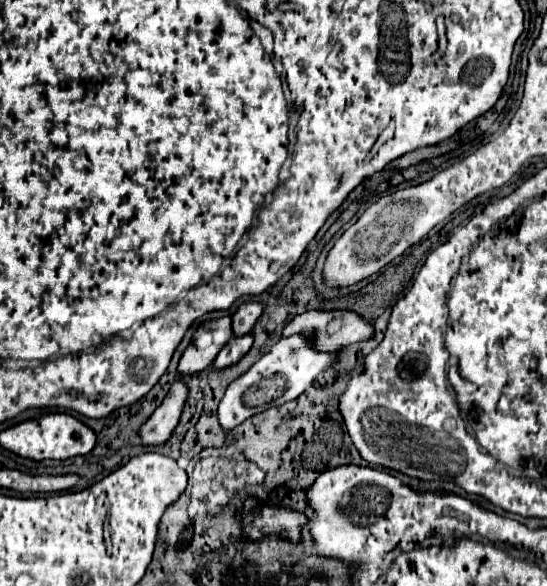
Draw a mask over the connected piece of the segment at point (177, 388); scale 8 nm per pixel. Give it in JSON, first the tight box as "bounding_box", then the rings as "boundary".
{"bounding_box":[138,378,188,446],"boundary":[[[176,378],[176,384],[172,384],[160,408],[156,408],[156,412],[146,420],[144,428],[140,428],[138,436],[142,446],[162,446],[168,442],[180,420],[180,412],[184,406],[184,392],[188,392],[188,388],[184,388],[184,382]]]}

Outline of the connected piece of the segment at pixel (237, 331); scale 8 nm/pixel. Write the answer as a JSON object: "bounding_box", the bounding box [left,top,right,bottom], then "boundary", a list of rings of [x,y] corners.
{"bounding_box":[232,302,262,336],"boundary":[[[246,302],[238,308],[238,312],[232,316],[232,332],[234,336],[244,336],[252,330],[256,320],[262,314],[262,304],[260,302]]]}

